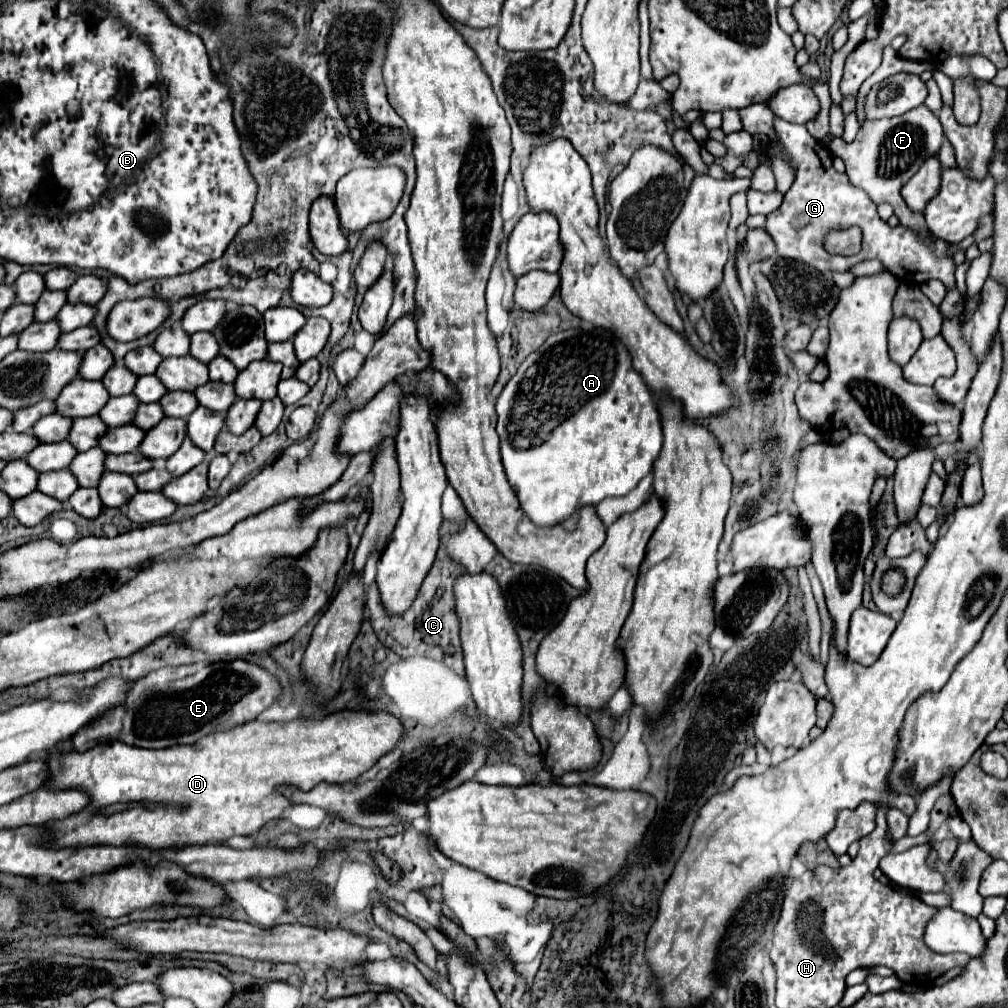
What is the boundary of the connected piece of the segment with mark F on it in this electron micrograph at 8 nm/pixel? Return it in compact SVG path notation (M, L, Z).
M921 104L915 110L909 110L901 116L867 122L861 126L857 138L851 144L847 144L841 138L835 138L829 144L829 148L835 156L839 156L845 162L847 176L853 186L865 190L875 204L881 204L881 202L891 204L899 222L909 230L913 230L925 246L933 248L935 238L927 232L923 214L909 212L909 208L905 206L905 200L901 198L901 186L921 168L921 164L929 156L939 152L941 138L943 138L943 128L939 118L927 106Z

